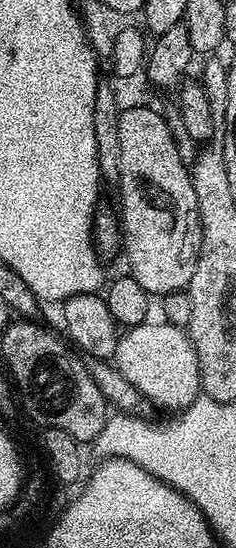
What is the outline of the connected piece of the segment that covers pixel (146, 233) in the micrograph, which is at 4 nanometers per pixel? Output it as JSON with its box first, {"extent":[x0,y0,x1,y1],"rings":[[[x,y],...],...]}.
{"extent":[118,106,200,296],"rings":[[[132,106],[121,109],[118,120],[119,151],[121,152],[120,206],[118,217],[122,227],[122,254],[128,257],[130,276],[146,288],[150,296],[179,294],[190,284],[196,261],[200,255],[200,217],[198,196],[194,196],[191,169],[184,166],[180,146],[168,127],[168,122],[156,110],[148,106]]]}

